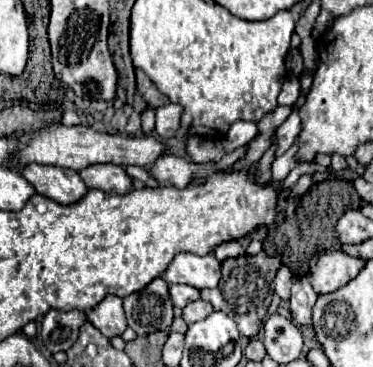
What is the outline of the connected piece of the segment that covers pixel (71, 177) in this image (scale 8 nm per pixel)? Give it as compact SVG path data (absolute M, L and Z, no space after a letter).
M32 163L22 169L22 177L36 189L36 193L62 205L82 199L88 191L80 175L72 169Z

